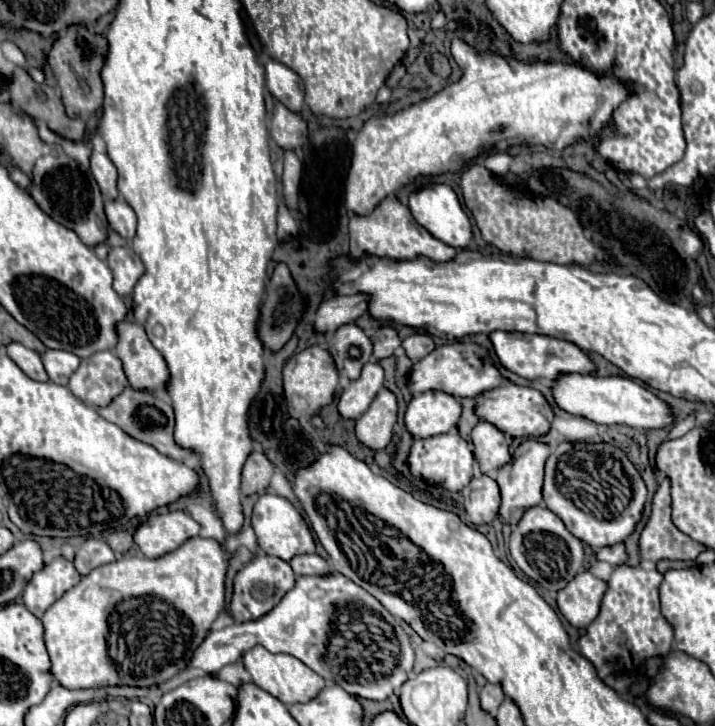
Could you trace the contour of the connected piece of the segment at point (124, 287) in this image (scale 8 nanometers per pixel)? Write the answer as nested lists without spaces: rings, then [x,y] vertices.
[[[112,247],[108,253],[108,265],[114,273],[114,291],[126,297],[134,291],[136,281],[144,275],[144,265],[132,247]]]

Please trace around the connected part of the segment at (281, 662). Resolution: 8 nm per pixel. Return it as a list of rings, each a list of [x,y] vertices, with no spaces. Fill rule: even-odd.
[[[256,645],[252,649],[248,649],[242,655],[244,667],[250,673],[252,681],[268,691],[270,695],[274,695],[276,699],[280,699],[284,705],[294,705],[294,703],[306,703],[310,699],[314,699],[318,695],[318,691],[322,691],[326,687],[326,681],[314,673],[312,669],[308,669],[300,659],[288,655],[288,653],[270,653],[268,649],[264,649],[262,645]]]

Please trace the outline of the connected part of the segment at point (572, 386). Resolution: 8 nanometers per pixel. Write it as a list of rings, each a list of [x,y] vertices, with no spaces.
[[[560,375],[554,385],[556,403],[570,415],[586,417],[594,423],[614,425],[622,423],[634,429],[664,429],[676,419],[672,407],[646,387],[634,383],[628,377],[594,377],[594,375]]]

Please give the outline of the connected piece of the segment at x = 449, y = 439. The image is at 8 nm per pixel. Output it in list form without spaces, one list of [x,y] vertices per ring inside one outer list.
[[[444,433],[444,435],[436,435],[436,437],[416,439],[410,449],[408,463],[410,463],[410,471],[416,477],[422,477],[426,483],[436,483],[450,491],[462,491],[472,479],[474,455],[472,455],[468,443],[460,435]]]

